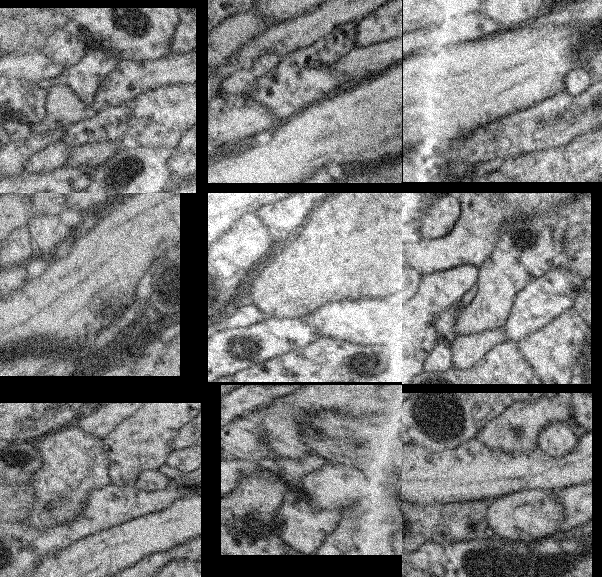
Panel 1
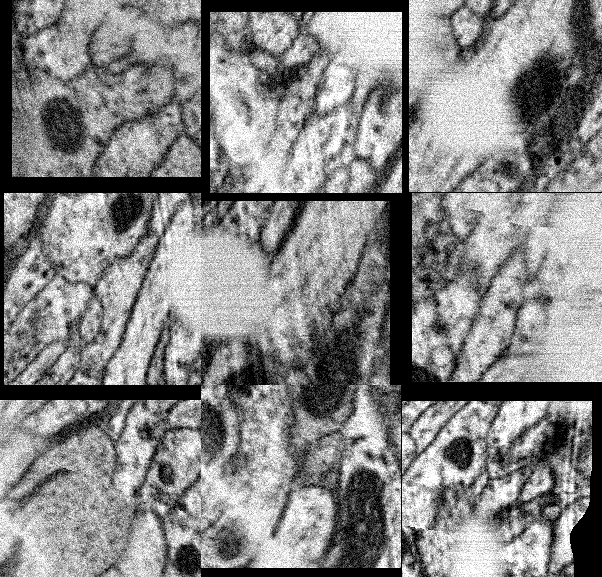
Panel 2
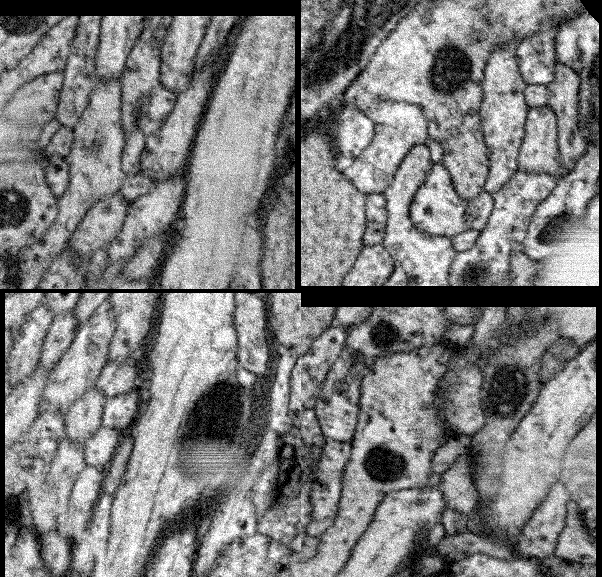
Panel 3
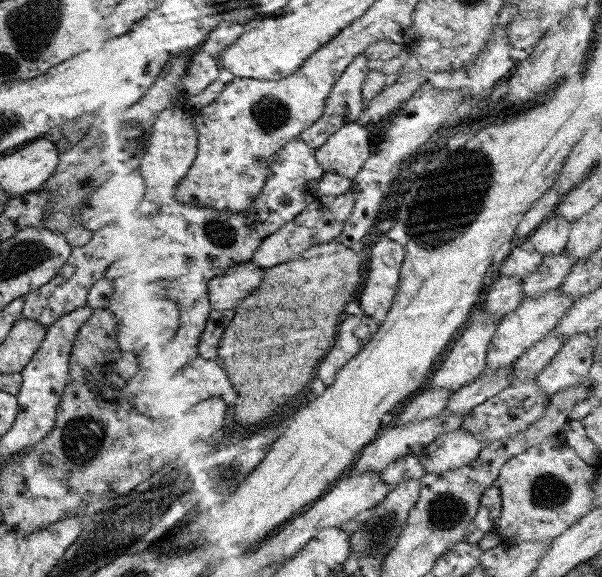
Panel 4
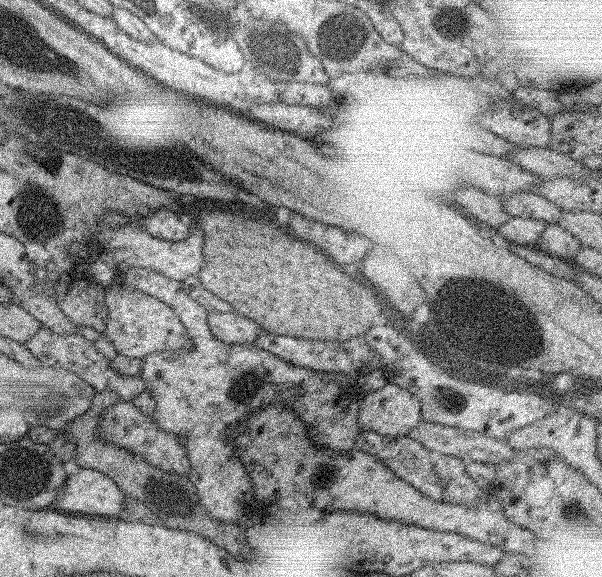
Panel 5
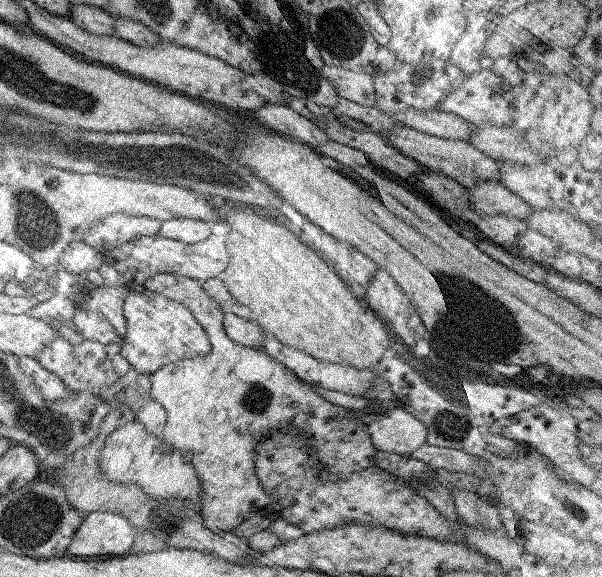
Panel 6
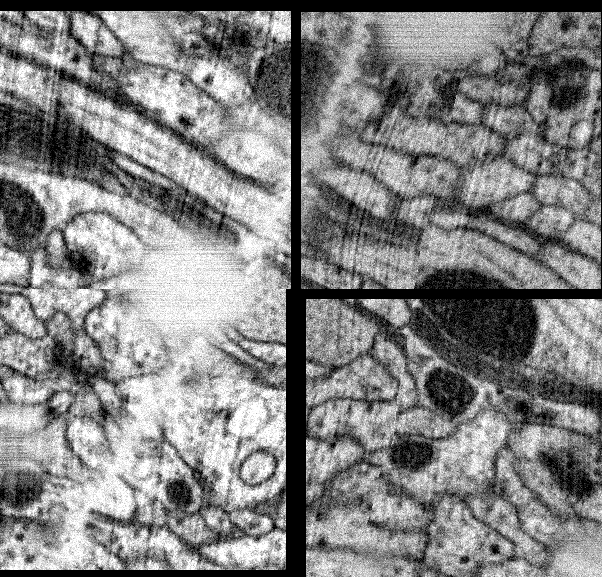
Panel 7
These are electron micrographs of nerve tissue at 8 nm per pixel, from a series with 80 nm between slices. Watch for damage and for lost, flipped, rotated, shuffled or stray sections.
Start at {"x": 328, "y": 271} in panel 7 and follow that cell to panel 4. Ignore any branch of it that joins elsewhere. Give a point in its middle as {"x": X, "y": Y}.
{"x": 348, "y": 344}

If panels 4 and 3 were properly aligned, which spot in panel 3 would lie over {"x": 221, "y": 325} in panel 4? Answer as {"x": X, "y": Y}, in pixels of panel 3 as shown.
{"x": 369, "y": 231}

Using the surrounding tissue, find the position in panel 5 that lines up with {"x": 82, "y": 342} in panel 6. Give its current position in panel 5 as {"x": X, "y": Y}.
{"x": 64, "y": 327}

